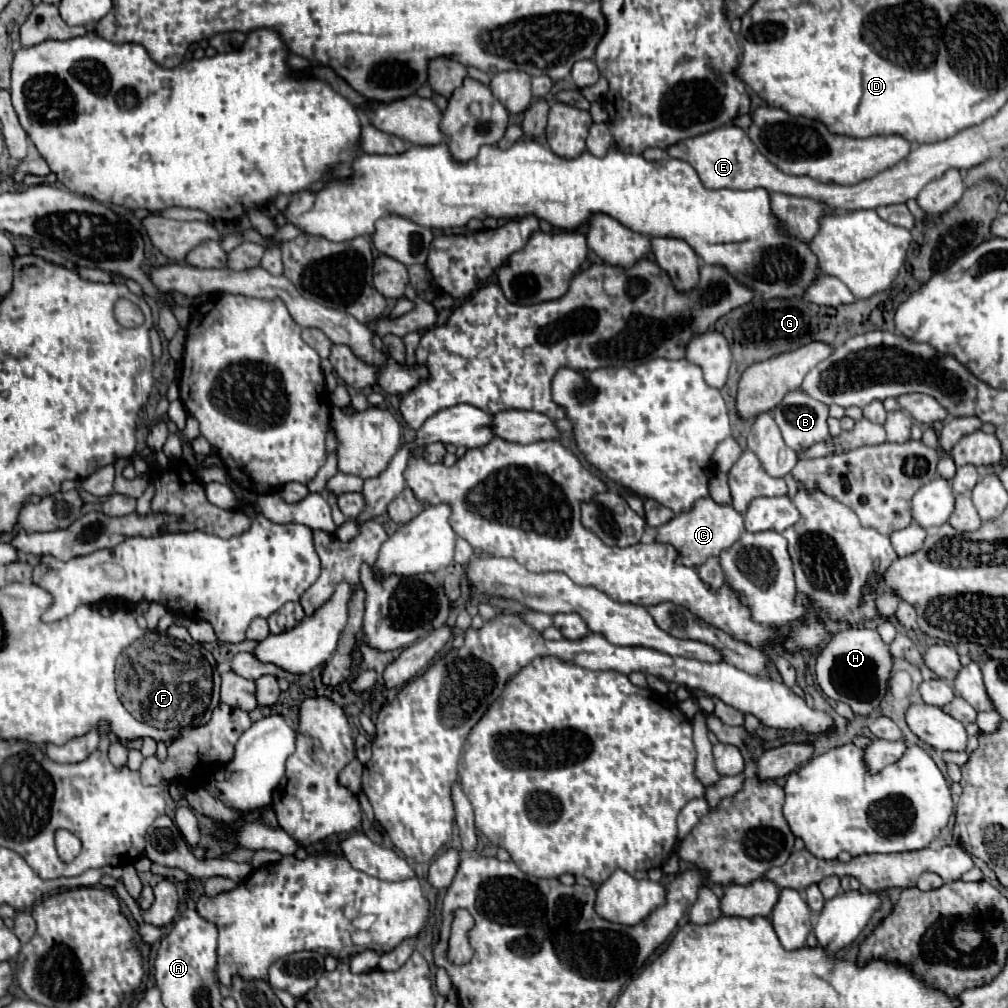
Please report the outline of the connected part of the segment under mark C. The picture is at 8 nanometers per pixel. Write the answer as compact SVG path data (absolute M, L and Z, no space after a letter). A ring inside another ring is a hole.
M710 496L700 498L690 512L676 514L666 526L656 532L656 542L672 544L690 566L700 566L706 558L718 556L722 550L730 548L744 532L744 516L734 510L732 504L718 504Z

